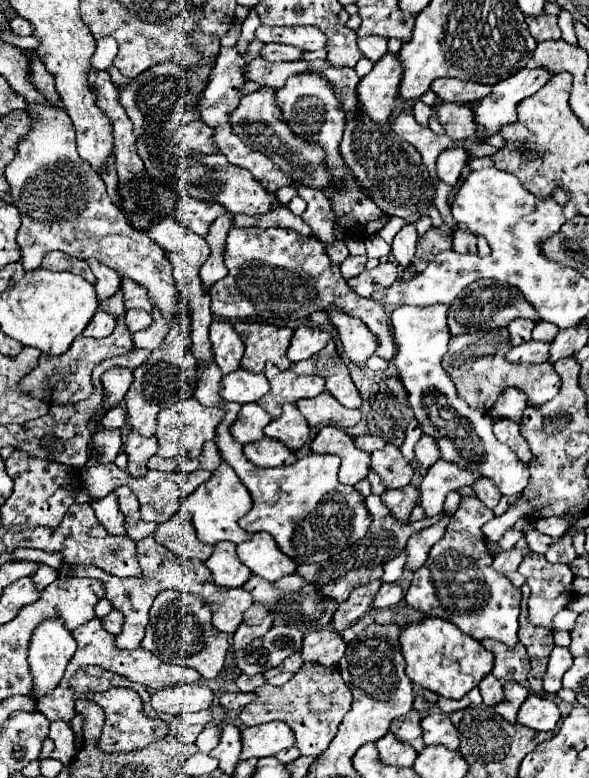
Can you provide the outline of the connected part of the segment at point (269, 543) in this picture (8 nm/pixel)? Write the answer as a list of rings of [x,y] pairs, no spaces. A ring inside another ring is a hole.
[[[254,533],[250,541],[240,543],[238,557],[252,573],[266,581],[276,581],[296,571],[296,563],[278,549],[274,537],[268,533]]]

